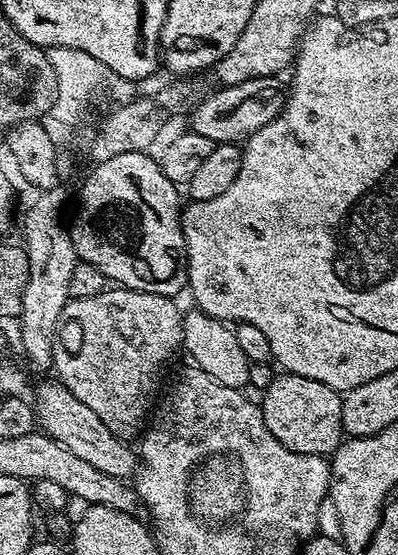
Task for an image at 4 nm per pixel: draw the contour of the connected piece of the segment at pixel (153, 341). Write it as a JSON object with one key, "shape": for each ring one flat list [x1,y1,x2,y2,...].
{"shape":[[109,287,91,299,72,298,59,315,52,372,116,437,133,439,129,437,136,438,142,432,161,372,182,348,183,313,177,310,177,303,172,297]]}

